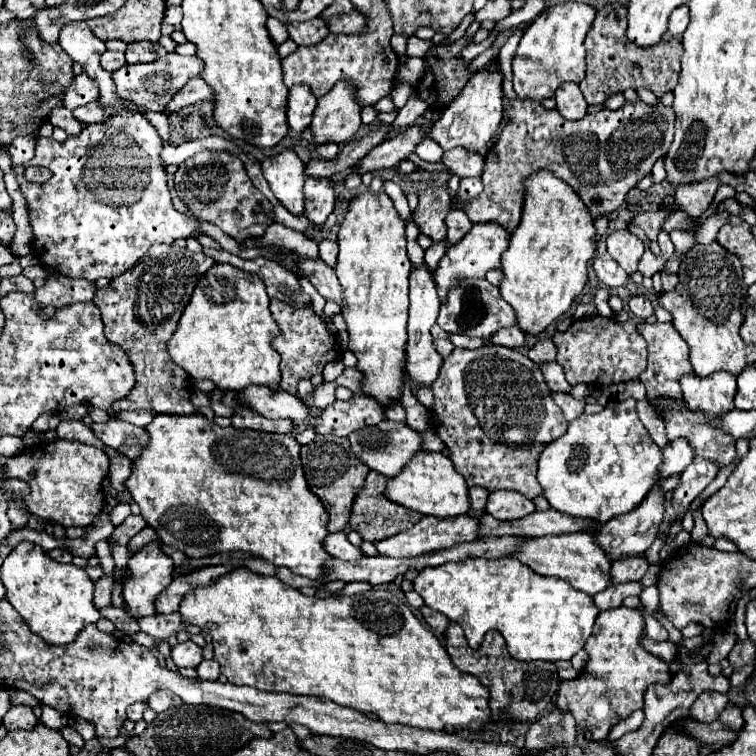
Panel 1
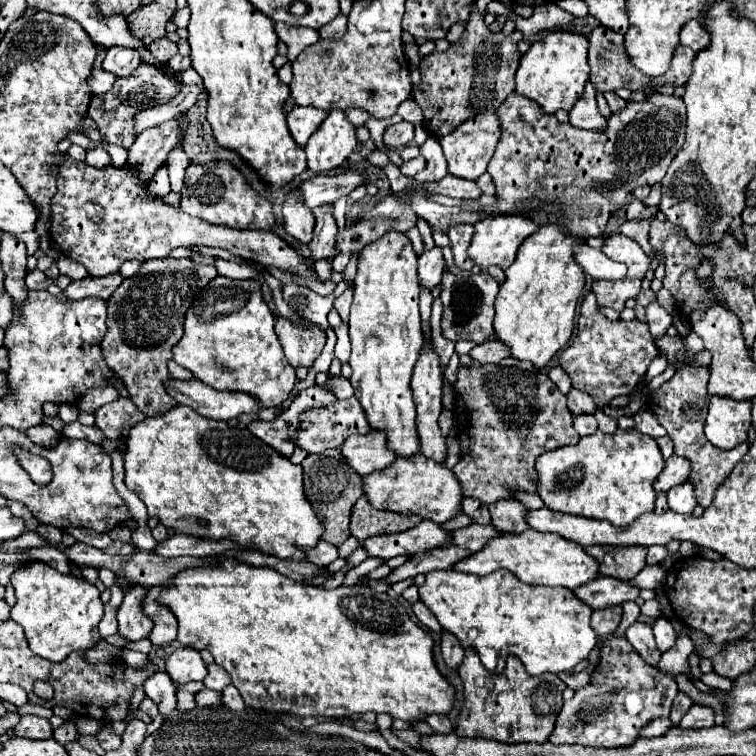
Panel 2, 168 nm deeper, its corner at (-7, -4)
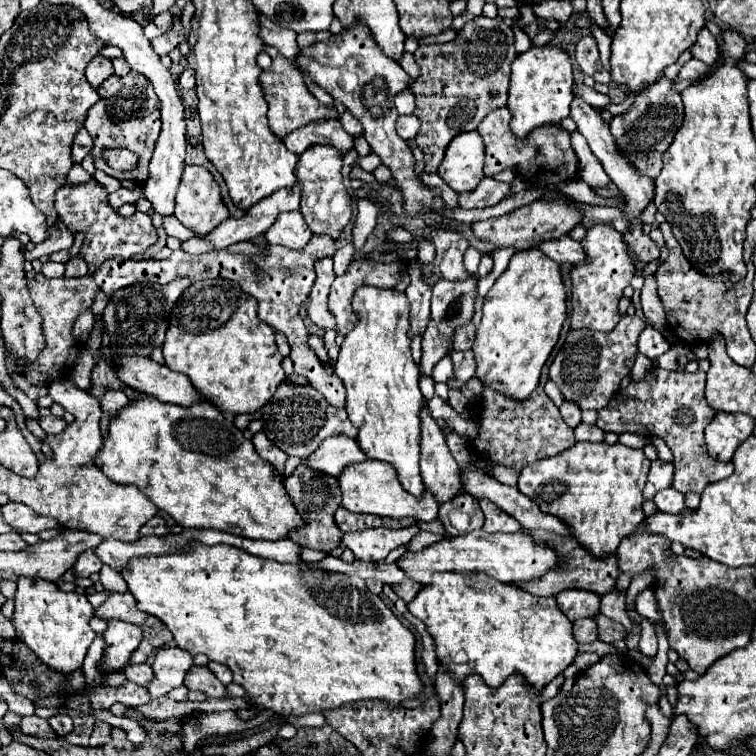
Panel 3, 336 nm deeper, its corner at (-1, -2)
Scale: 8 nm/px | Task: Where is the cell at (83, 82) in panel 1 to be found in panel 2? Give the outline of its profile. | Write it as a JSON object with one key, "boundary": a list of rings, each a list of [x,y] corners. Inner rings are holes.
{"boundary":[[[97,66],[97,68],[93,68],[93,72],[91,72],[91,76],[89,76],[87,82],[89,82],[93,94],[103,94],[103,92],[111,90],[115,78],[117,78],[115,74],[109,74],[101,66]]]}

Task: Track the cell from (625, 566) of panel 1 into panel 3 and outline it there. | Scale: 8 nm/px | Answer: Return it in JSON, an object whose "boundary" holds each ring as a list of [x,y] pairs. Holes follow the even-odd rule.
{"boundary":[[[567,590],[557,594],[557,602],[569,620],[579,620],[579,618],[591,618],[599,614],[601,596],[595,596],[595,592]]]}

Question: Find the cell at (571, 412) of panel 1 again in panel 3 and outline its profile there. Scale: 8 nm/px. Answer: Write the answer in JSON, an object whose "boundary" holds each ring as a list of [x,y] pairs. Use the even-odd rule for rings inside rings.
{"boundary":[[[579,424],[575,428],[575,440],[579,442],[603,442],[603,432],[595,424]]]}

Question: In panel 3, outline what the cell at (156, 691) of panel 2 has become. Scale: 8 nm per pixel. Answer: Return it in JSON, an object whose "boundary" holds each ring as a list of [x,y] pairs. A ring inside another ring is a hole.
{"boundary":[[[131,664],[125,668],[125,676],[127,676],[127,680],[131,680],[139,686],[149,686],[149,682],[155,678],[149,664]]]}

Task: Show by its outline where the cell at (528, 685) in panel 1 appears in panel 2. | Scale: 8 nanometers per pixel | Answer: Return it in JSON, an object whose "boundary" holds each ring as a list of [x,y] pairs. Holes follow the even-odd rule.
{"boundary":[[[471,648],[465,652],[463,664],[459,666],[459,676],[463,680],[465,702],[455,734],[461,734],[463,738],[491,738],[505,744],[549,740],[557,714],[563,706],[561,694],[565,690],[565,684],[557,674],[529,676],[521,660],[515,656],[509,656],[503,674],[493,674],[481,666],[477,652]]]}

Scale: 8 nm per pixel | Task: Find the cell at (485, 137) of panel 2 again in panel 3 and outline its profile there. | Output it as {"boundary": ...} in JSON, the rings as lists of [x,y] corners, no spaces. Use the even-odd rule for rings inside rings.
{"boundary":[[[477,130],[463,132],[449,142],[437,172],[455,192],[467,192],[483,178],[483,160],[485,146],[481,134]]]}

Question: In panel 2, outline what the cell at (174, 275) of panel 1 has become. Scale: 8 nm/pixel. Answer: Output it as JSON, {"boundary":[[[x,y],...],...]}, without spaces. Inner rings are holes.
{"boundary":[[[157,258],[145,262],[135,276],[125,278],[107,300],[107,334],[101,340],[103,358],[109,370],[123,380],[135,406],[151,410],[151,414],[145,414],[148,417],[177,406],[163,386],[165,378],[171,378],[167,372],[167,362],[173,356],[171,348],[183,336],[185,312],[193,304],[195,294],[215,276],[217,270],[213,266],[203,266],[189,258]]]}

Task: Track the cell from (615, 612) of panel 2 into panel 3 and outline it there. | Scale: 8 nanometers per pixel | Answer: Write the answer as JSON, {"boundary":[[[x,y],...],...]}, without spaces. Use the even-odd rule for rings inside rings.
{"boundary":[[[583,618],[583,620],[575,620],[573,622],[573,634],[577,638],[577,642],[585,644],[585,642],[595,642],[597,636],[597,622],[591,618]]]}

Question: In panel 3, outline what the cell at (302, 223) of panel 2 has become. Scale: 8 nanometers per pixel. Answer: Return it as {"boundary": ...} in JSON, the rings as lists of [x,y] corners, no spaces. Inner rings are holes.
{"boundary":[[[303,214],[277,216],[275,224],[265,232],[265,238],[269,240],[269,244],[279,244],[293,250],[301,250],[311,236],[313,234],[305,224]]]}

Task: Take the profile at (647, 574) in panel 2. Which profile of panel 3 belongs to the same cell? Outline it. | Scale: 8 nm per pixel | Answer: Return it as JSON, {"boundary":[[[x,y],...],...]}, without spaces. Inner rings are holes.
{"boundary":[[[613,590],[602,596],[600,604],[600,612],[605,616],[609,616],[612,620],[619,622],[627,628],[628,632],[632,630],[631,620],[626,608],[625,590]]]}

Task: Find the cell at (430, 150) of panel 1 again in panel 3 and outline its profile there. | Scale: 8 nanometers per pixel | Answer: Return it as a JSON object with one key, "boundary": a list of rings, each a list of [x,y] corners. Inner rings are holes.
{"boundary":[[[371,153],[365,157],[358,157],[352,164],[352,167],[355,166],[355,164],[372,173],[378,166],[381,165],[381,160],[377,154]]]}

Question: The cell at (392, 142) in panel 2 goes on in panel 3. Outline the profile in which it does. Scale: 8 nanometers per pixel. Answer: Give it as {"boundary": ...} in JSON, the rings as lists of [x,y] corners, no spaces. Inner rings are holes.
{"boundary":[[[411,114],[411,116],[399,116],[397,120],[397,126],[395,126],[399,138],[403,140],[409,140],[409,138],[415,138],[417,130],[419,130],[419,120]]]}

